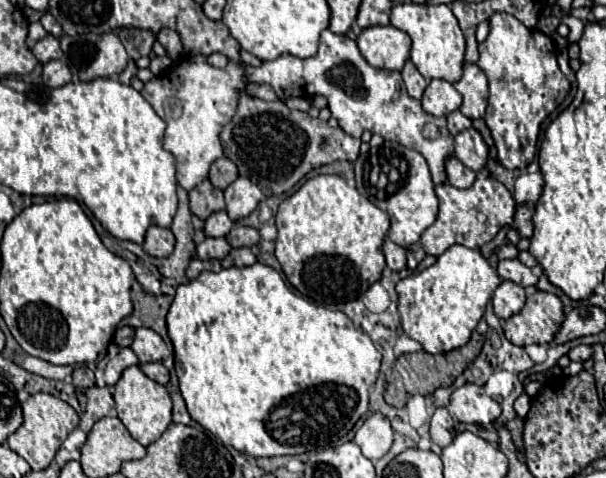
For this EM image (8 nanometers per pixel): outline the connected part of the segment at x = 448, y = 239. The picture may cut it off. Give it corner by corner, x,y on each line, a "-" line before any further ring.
478,175
472,187
468,189
458,189
444,181
436,185
436,195
440,199
438,219
420,237
424,251
434,257
442,255
452,245
480,249
482,245
492,241
504,225
512,223
512,217
516,211
516,201
512,193
492,175

